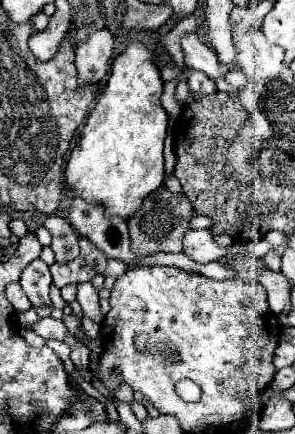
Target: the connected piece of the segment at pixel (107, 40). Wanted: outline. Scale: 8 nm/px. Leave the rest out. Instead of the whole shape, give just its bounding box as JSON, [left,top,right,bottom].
[76,30,114,86]

